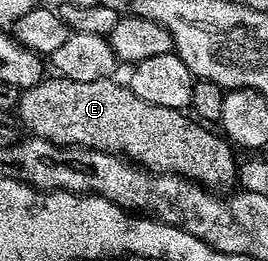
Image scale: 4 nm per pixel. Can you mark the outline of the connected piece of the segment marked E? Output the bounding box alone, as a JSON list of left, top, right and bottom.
[16,78,239,192]

